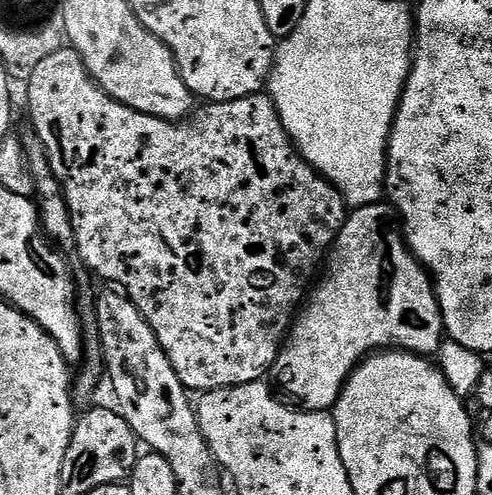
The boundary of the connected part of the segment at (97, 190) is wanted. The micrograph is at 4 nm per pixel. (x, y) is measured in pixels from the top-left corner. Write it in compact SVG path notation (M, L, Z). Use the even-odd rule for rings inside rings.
M66 46L54 52L46 51L44 55L38 59L35 70L31 70L27 78L29 120L33 123L32 131L45 147L45 157L49 160L49 169L53 172L53 177L61 184L61 192L65 196L69 217L73 223L75 252L81 255L82 262L90 268L88 271L94 277L97 275L110 280L109 284L120 289L138 308L142 318L150 324L151 330L158 338L159 346L170 360L179 382L186 390L193 392L195 390L197 394L212 394L221 388L235 388L264 381L270 375L277 355L286 343L291 325L327 253L332 249L337 235L345 225L347 215L345 199L325 177L319 175L299 155L279 118L272 96L264 91L251 94L247 98L206 103L201 106L205 108L198 107L192 113L188 122L160 120L139 110L131 110L127 105L108 96L93 81L83 58L73 47Z

